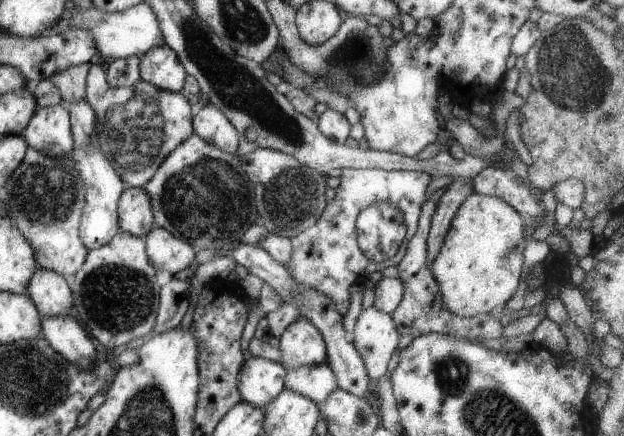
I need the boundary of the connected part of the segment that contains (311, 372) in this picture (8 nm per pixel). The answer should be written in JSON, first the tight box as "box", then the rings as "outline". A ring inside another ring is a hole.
{"box":[285,362,339,402],"outline":[[[326,362],[290,369],[285,376],[285,388],[314,402],[324,402],[339,384],[332,367]]]}

